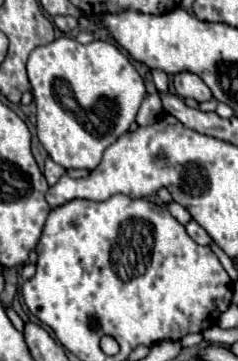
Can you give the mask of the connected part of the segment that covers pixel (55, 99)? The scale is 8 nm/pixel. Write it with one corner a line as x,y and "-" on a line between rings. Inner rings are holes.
59,37
47,45
41,45
37,47
31,55
29,55
29,61
27,61
27,71
29,71
29,81
31,81
31,87
33,87
33,95
35,95
35,105
37,105
37,137
39,141
43,143
45,151
49,153
49,157
65,167
65,169
95,169
101,161
101,155
103,151
123,133
129,131
131,123
135,121
135,115
137,115
137,109
145,97
145,85
143,85
143,77
137,73
137,69
133,67
133,63
129,61
129,57
119,49
115,47
113,43
107,43
107,41
91,41
89,45
81,45
77,39
73,37

